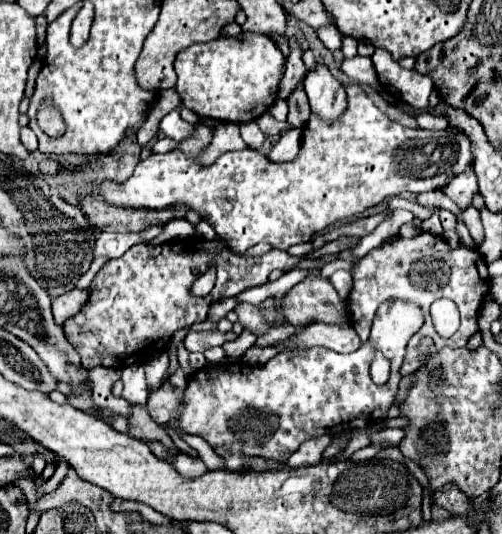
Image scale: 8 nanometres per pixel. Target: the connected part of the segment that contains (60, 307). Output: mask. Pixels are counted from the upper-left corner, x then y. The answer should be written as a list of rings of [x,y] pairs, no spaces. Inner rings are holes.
[[[74,287],[72,291],[68,291],[68,295],[60,295],[52,301],[52,313],[54,313],[54,321],[58,325],[62,325],[68,317],[76,315],[84,303],[88,301],[88,293],[90,289],[78,289]]]

